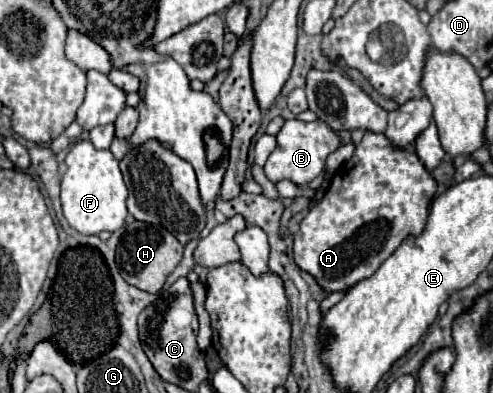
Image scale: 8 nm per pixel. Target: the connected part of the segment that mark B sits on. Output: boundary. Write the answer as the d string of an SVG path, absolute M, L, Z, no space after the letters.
M298 118L286 120L282 130L276 134L276 140L278 140L278 146L270 154L270 158L264 166L264 172L272 182L278 182L278 180L286 178L286 180L296 182L298 186L306 186L316 176L320 176L326 168L328 154L336 152L342 146L342 140L340 140L338 132L332 130L322 120L314 120L314 122L302 122Z

